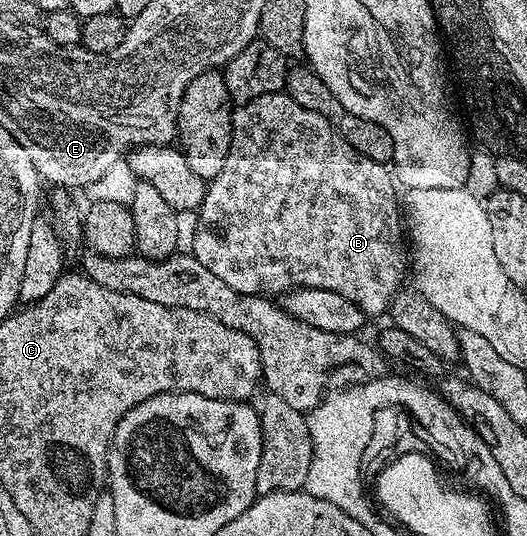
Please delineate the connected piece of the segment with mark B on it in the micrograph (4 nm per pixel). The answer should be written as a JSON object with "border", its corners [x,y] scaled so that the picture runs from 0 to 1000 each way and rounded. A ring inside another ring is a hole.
{"border":[[[535,170],[535,172],[514,172],[514,174],[512,174],[512,175],[497,175],[497,177],[495,177],[495,179],[491,179],[491,181],[490,181],[490,183],[482,183],[482,185],[480,185],[480,187],[476,187],[476,190],[472,190],[472,194],[457,194],[457,196],[454,196],[454,200],[450,200],[450,201],[448,201],[448,203],[446,203],[446,207],[442,207],[442,213],[440,213],[440,271],[438,271],[438,272],[436,272],[436,280],[435,280],[435,282],[433,282],[433,293],[431,293],[431,295],[429,295],[429,310],[427,310],[427,312],[425,312],[425,313],[423,313],[423,315],[421,315],[421,317],[414,317],[414,325],[412,325],[412,326],[410,326],[410,328],[408,328],[408,330],[406,330],[406,332],[404,332],[404,334],[402,334],[402,338],[398,338],[398,341],[397,341],[397,343],[395,343],[395,345],[393,345],[393,358],[391,358],[391,362],[389,362],[389,369],[387,369],[387,375],[383,375],[383,379],[381,379],[381,381],[380,381],[380,386],[378,386],[378,390],[376,390],[376,401],[378,401],[378,410],[376,410],[376,414],[374,414],[374,437],[372,437],[372,438],[370,438],[370,442],[368,442],[368,463],[366,463],[366,470],[364,470],[364,476],[368,476],[368,478],[372,478],[372,481],[374,481],[374,485],[376,485],[376,489],[383,489],[383,494],[385,494],[385,496],[391,496],[391,500],[393,500],[393,504],[398,504],[398,506],[400,506],[400,509],[404,509],[404,511],[406,511],[406,513],[408,513],[408,517],[416,517],[416,519],[421,519],[421,524],[425,524],[425,526],[429,526],[429,530],[431,530],[431,532],[435,532],[435,534],[440,534],[440,535],[442,535],[442,537],[444,537],[444,541],[452,541],[452,543],[454,543],[454,545],[457,545],[457,547],[459,547],[459,549],[474,549],[474,550],[476,550],[476,552],[490,552],[490,550],[495,550],[495,549],[518,549],[518,547],[516,547],[516,545],[526,545],[526,549],[537,549],[537,547],[541,547],[541,545],[552,545],[552,543],[554,543],[554,539],[556,539],[556,537],[609,537],[609,539],[611,539],[611,541],[634,541],[634,549],[649,549],[649,556],[664,556],[664,563],[672,563],[672,571],[679,571],[679,573],[681,573],[681,575],[685,575],[685,578],[689,578],[689,582],[691,582],[691,588],[693,588],[693,591],[698,591],[698,593],[706,593],[706,590],[721,590],[721,588],[725,588],[725,586],[727,586],[727,582],[729,582],[729,588],[731,588],[731,584],[734,584],[734,582],[736,582],[736,580],[738,580],[738,576],[742,576],[742,573],[744,573],[744,558],[748,558],[748,556],[750,556],[750,552],[751,552],[751,549],[753,549],[753,545],[757,545],[757,543],[759,543],[759,539],[761,539],[761,535],[763,535],[763,532],[765,532],[765,530],[767,530],[767,528],[769,528],[769,522],[770,522],[770,509],[772,509],[772,507],[774,507],[774,506],[776,506],[776,500],[778,500],[778,487],[776,487],[776,465],[774,465],[774,463],[772,463],[772,461],[770,461],[770,427],[769,427],[769,420],[767,420],[767,418],[765,418],[765,416],[763,416],[763,381],[761,381],[761,375],[759,375],[759,373],[757,373],[757,371],[755,371],[755,358],[753,358],[753,366],[751,366],[751,351],[753,351],[753,353],[755,353],[755,343],[753,343],[753,338],[751,338],[751,336],[750,336],[750,334],[748,334],[748,328],[746,328],[746,323],[744,323],[744,321],[742,321],[742,319],[740,319],[740,313],[738,313],[738,308],[732,308],[732,306],[719,306],[719,304],[717,304],[717,302],[710,302],[710,300],[708,300],[708,299],[704,299],[704,297],[702,297],[702,295],[694,295],[694,293],[693,293],[693,291],[689,291],[689,289],[687,289],[687,287],[679,287],[679,280],[672,280],[672,272],[664,272],[664,271],[662,271],[662,269],[658,269],[658,265],[657,265],[657,263],[653,263],[653,259],[651,259],[651,257],[647,257],[647,256],[645,256],[645,254],[643,254],[643,250],[639,250],[639,246],[638,246],[638,244],[636,244],[636,243],[634,243],[634,235],[632,235],[632,233],[630,233],[630,231],[628,231],[628,229],[626,229],[626,228],[619,228],[619,220],[611,220],[611,213],[596,213],[596,205],[581,205],[581,198],[565,198],[565,190],[558,190],[558,183],[550,183],[550,181],[548,181],[548,179],[546,179],[546,175],[545,175],[545,172],[541,172],[541,170]]]}

